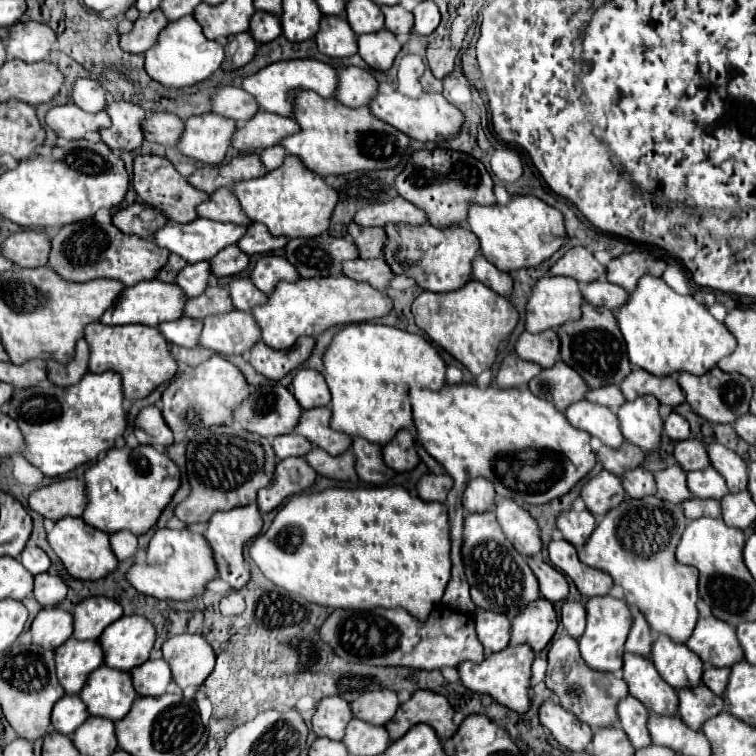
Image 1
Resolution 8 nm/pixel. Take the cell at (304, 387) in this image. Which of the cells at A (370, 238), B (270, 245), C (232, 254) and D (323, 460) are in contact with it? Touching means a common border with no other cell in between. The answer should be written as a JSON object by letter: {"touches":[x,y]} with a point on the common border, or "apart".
{"A":"apart","B":"apart","C":"apart","D":"apart"}

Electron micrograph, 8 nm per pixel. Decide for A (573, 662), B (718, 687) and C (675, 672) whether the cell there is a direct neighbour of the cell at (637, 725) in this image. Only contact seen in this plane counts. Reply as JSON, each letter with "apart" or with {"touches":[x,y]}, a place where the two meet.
{"A":{"touches":[617,707]},"B":"apart","C":"apart"}

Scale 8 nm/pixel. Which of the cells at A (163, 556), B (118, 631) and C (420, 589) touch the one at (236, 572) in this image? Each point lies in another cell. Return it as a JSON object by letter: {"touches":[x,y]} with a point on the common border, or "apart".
{"A":{"touches":[213,553]},"B":"apart","C":{"touches":[249,543]}}

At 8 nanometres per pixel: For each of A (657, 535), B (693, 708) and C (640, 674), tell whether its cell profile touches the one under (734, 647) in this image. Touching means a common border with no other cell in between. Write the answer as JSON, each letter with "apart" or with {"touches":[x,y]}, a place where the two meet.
{"A":{"touches":[692,632]},"B":"apart","C":"apart"}

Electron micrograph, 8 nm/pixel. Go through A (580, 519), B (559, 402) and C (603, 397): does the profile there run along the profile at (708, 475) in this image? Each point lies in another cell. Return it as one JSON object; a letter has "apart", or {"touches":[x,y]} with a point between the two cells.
{"A":"apart","B":"apart","C":"apart"}

